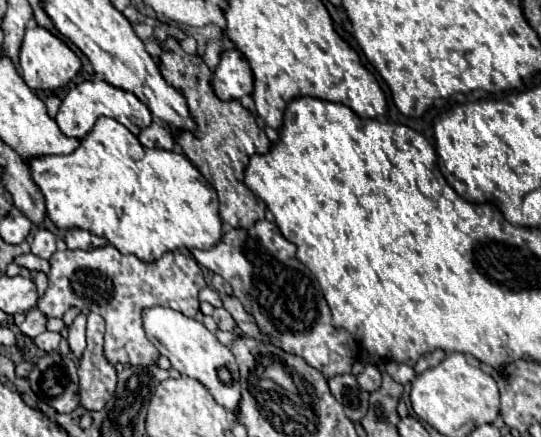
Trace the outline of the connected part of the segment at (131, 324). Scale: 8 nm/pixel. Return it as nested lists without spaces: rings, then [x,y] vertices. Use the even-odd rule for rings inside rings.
[[[114,246],[94,250],[56,250],[50,258],[48,288],[38,298],[38,310],[50,318],[62,318],[72,306],[92,310],[106,320],[104,354],[112,364],[156,364],[158,350],[148,342],[142,326],[142,308],[166,306],[194,318],[200,312],[198,292],[206,286],[202,270],[192,256],[168,252],[156,262],[142,262],[134,254],[122,254]]]

